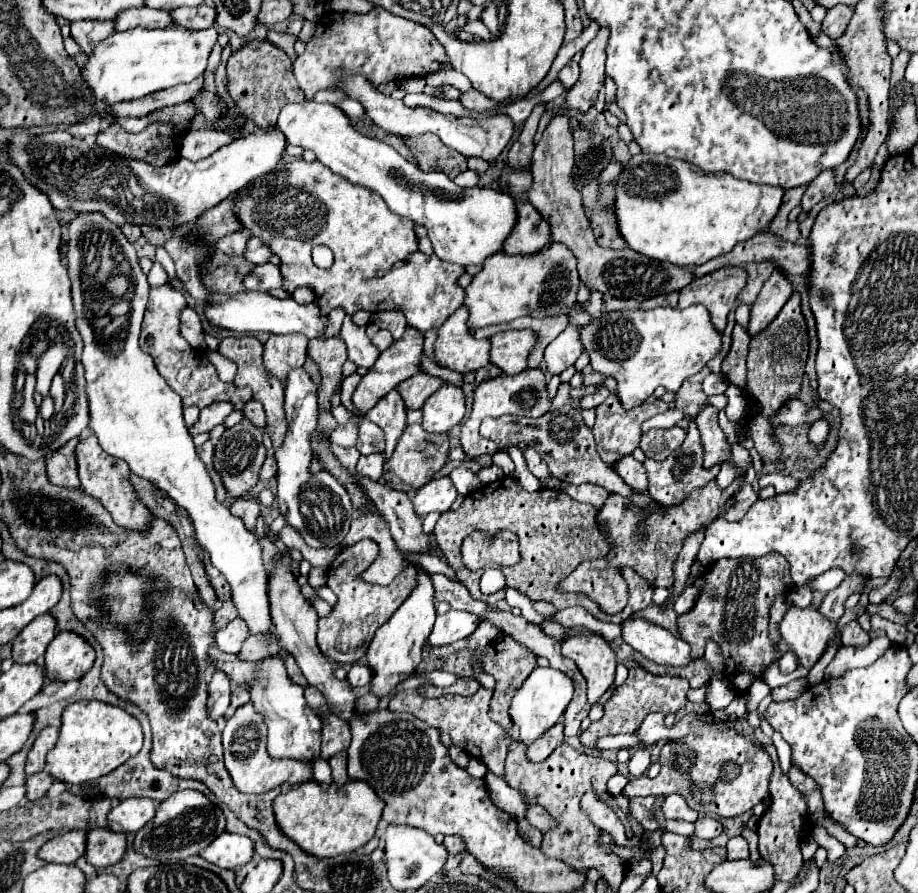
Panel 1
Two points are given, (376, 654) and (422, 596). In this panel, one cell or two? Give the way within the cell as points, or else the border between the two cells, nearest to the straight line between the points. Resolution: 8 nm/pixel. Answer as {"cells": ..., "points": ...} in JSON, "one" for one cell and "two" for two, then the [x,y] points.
{"cells":"one","points":[[402,629]]}

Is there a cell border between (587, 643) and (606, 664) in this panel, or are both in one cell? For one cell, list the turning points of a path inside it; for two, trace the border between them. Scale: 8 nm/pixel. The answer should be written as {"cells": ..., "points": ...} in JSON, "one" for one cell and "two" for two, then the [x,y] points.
{"cells":"one","points":[[595,656]]}

